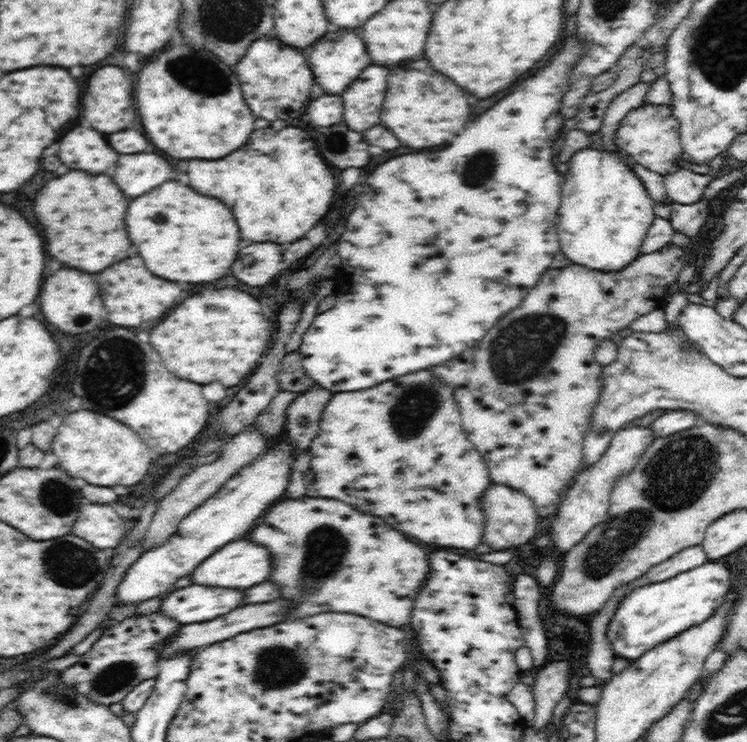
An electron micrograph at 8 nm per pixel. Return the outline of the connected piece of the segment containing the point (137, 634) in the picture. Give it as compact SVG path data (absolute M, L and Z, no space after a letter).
M161 612L148 616L131 616L102 632L79 661L58 673L60 683L92 699L92 703L116 704L143 680L155 678L158 674L159 650L182 626Z

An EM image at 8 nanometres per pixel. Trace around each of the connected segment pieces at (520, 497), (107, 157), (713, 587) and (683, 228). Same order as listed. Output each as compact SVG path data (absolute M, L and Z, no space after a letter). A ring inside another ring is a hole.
M493 483L482 494L480 501L482 501L484 515L486 515L482 543L490 546L492 551L529 544L530 540L536 536L536 532L538 532L538 509L524 493L503 484Z
M84 126L72 128L60 142L58 156L72 170L106 172L118 162L118 152L106 142L106 138Z
M709 561L668 580L636 587L619 602L605 632L615 657L635 661L655 646L707 621L731 589L731 572L730 566Z
M701 199L696 204L672 204L668 221L674 232L683 232L690 238L695 237L708 218L709 200Z

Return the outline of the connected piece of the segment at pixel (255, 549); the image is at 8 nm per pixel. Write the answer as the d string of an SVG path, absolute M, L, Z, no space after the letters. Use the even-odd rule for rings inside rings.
M245 537L219 548L203 560L191 573L192 583L202 587L250 588L262 584L271 573L271 554L268 549Z

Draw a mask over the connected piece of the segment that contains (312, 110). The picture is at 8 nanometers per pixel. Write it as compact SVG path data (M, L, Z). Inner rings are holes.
M324 93L308 104L306 116L312 126L332 126L343 122L342 95Z

